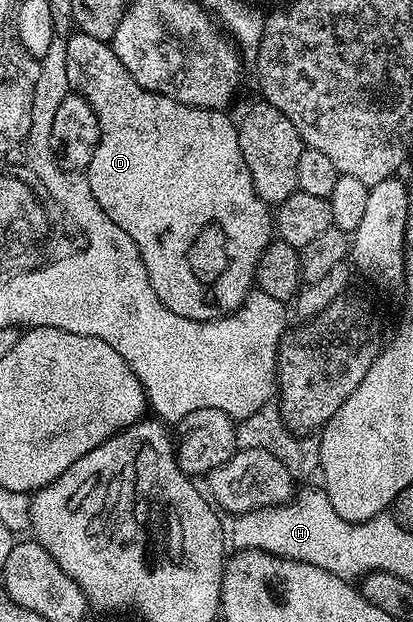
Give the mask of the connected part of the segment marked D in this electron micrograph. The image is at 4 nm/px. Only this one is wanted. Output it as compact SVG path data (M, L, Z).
M76 30L67 37L64 43L66 50L66 78L67 87L75 95L86 98L98 118L100 127L100 140L94 150L94 158L90 158L86 169L86 183L90 188L90 194L98 202L98 206L104 211L104 216L114 222L114 226L122 226L126 234L138 248L138 254L146 268L146 274L150 280L150 286L154 294L162 302L162 306L169 308L174 314L191 320L217 320L219 316L231 316L244 304L244 299L253 291L256 283L256 267L266 250L266 246L274 239L274 216L270 206L258 198L254 190L254 182L250 178L250 170L246 170L246 162L242 158L242 146L238 142L238 124L231 120L224 110L214 108L195 108L186 106L174 98L166 98L161 92L151 92L134 82L130 78L130 70L118 62L118 56L114 54L112 45L107 40L90 38L90 34Z

